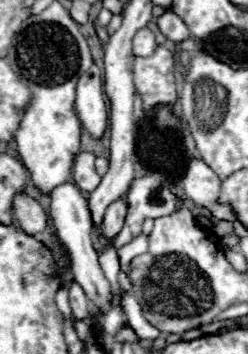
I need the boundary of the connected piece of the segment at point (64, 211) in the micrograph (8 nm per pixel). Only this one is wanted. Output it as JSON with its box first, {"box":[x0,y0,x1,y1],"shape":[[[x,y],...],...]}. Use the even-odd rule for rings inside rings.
{"box":[50,182,112,314],"shape":[[[64,182],[64,184],[56,186],[54,192],[50,194],[50,198],[52,198],[50,216],[58,230],[60,244],[68,250],[72,280],[82,286],[82,290],[86,292],[86,298],[92,304],[96,304],[96,308],[100,308],[100,314],[106,314],[112,304],[112,288],[98,264],[98,254],[92,246],[92,218],[88,212],[88,200],[86,200],[84,192],[80,192],[80,188],[76,188],[76,184],[72,184],[72,182]]]}

